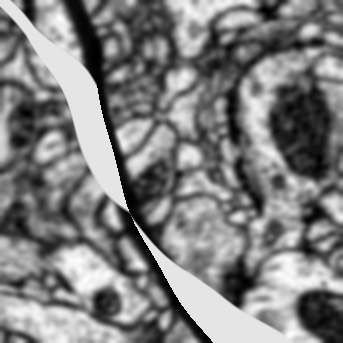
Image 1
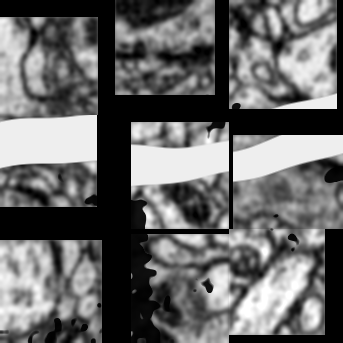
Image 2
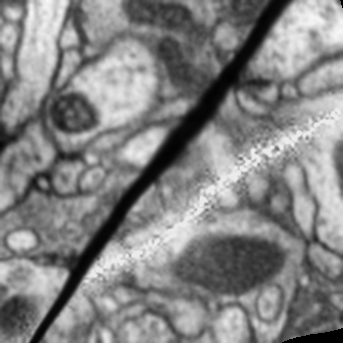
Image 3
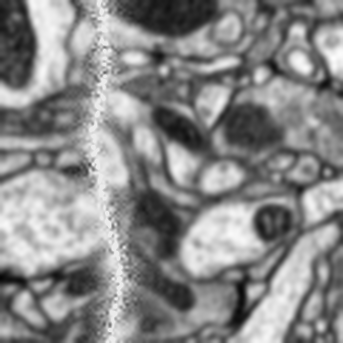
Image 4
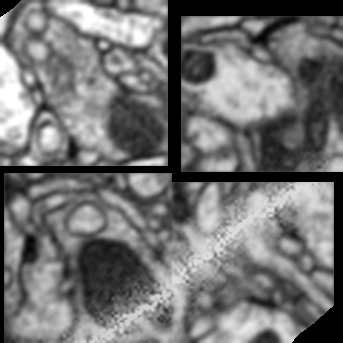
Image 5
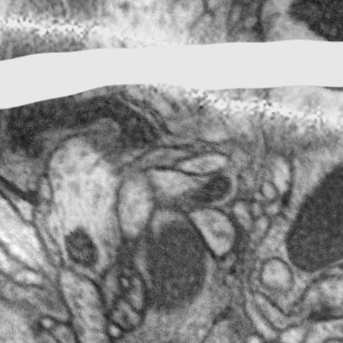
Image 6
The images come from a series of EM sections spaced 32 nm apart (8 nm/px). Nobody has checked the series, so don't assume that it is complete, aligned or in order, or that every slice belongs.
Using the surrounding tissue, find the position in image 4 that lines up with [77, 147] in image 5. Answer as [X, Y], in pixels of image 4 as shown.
[276, 75]

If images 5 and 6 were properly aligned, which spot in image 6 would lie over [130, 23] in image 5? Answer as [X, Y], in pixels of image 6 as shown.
[78, 306]

